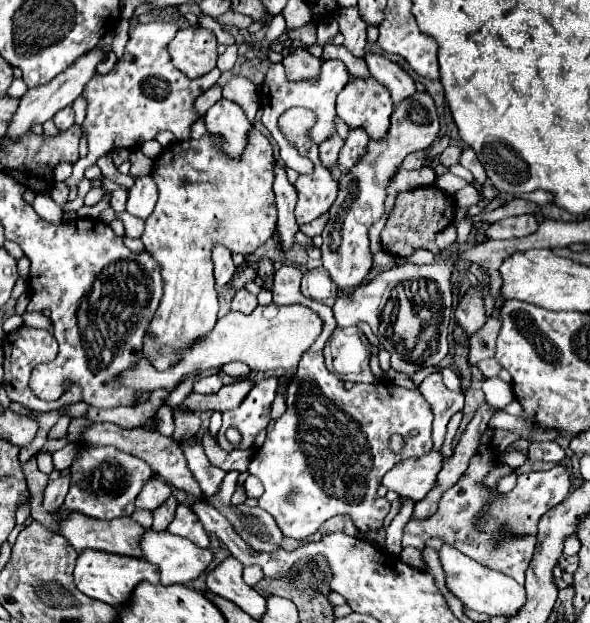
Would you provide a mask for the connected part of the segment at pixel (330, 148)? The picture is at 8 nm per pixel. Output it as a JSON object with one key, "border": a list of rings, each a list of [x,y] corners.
{"border":[[[335,136],[333,140],[327,140],[319,146],[319,160],[327,170],[331,170],[337,164],[337,156],[339,156],[341,146],[343,146],[343,140],[339,136]]]}

